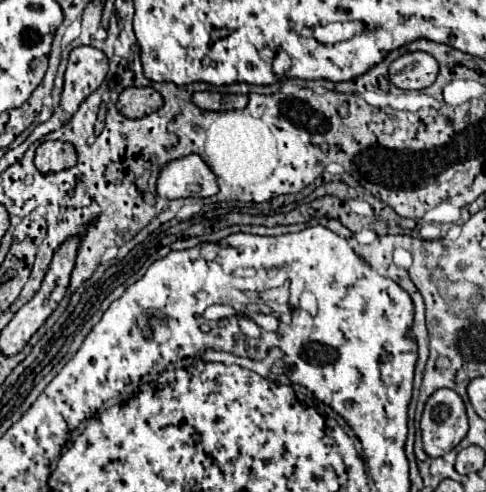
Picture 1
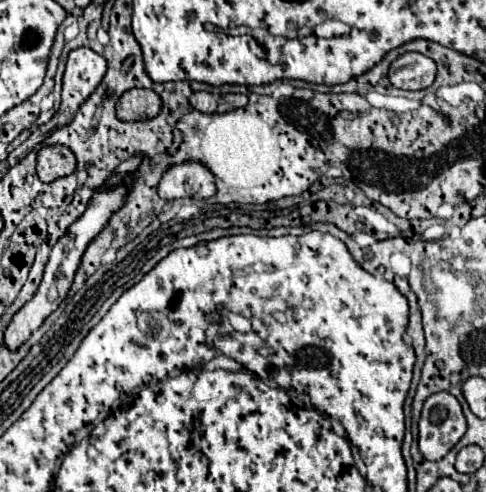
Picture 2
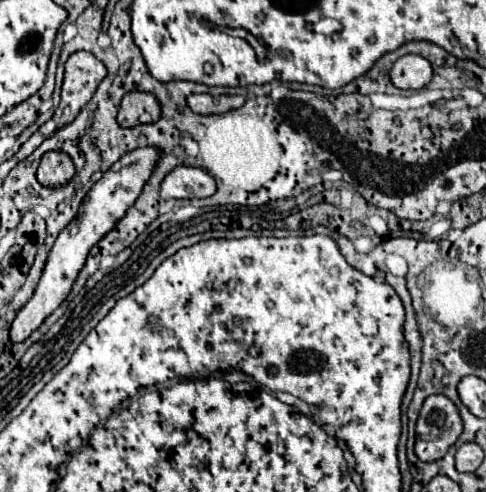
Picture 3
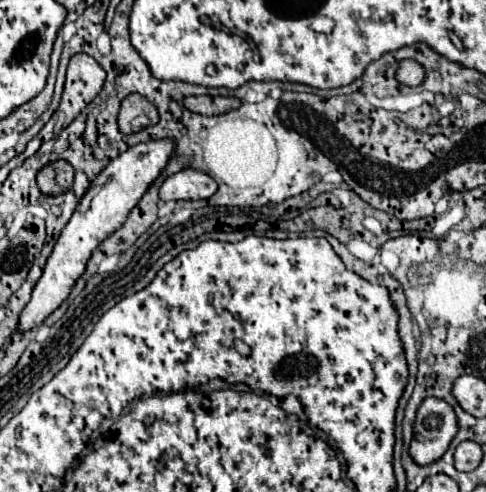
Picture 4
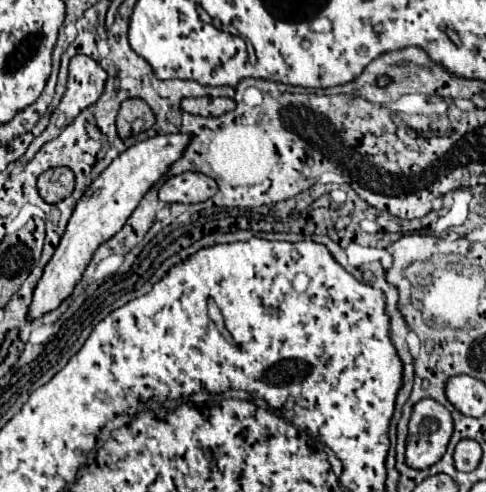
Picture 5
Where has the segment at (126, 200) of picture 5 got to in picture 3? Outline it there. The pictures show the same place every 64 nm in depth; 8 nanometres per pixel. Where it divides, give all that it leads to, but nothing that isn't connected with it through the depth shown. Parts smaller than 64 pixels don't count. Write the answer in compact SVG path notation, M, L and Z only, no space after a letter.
M142 146L136 148L128 154L124 154L118 162L114 162L104 174L102 178L90 188L90 192L86 194L80 212L76 214L76 218L60 232L60 236L56 238L50 256L46 260L44 266L44 274L34 290L32 300L28 300L28 304L18 312L18 316L12 322L12 330L10 330L10 338L12 342L22 342L26 340L70 294L70 288L78 276L78 272L82 270L88 252L92 246L96 246L114 226L116 222L128 212L128 208L136 202L136 198L140 196L144 184L148 182L148 178L152 176L158 160L160 160L162 150L156 146Z

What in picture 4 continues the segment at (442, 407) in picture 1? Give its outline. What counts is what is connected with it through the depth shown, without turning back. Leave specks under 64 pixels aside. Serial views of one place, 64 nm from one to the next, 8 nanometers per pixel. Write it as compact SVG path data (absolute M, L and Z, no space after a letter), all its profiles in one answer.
M426 398L418 406L414 420L414 440L410 442L412 460L420 466L436 462L448 450L456 432L452 406L440 398Z

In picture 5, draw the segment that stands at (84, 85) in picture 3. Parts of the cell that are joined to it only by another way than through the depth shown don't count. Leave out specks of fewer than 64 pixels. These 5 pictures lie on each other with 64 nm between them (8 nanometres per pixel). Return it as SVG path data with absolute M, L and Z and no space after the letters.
M74 56L70 60L68 86L64 96L86 96L86 108L92 106L104 92L106 72L104 68L88 56Z

